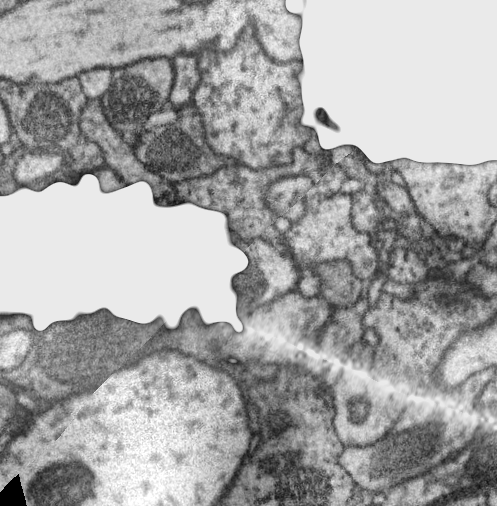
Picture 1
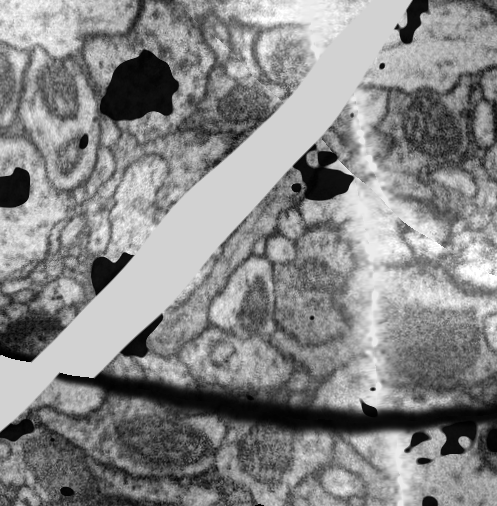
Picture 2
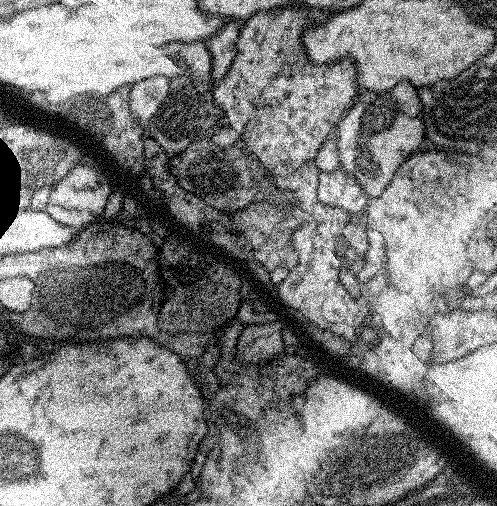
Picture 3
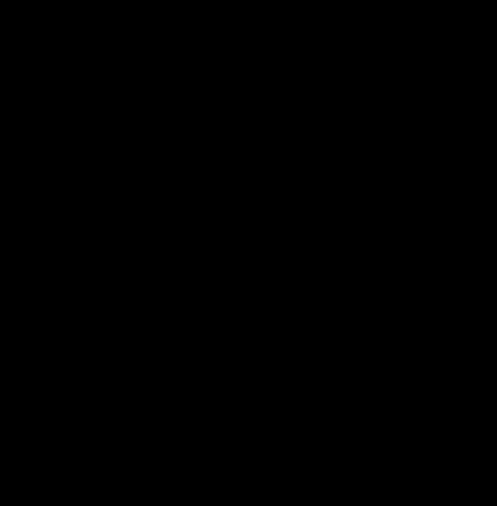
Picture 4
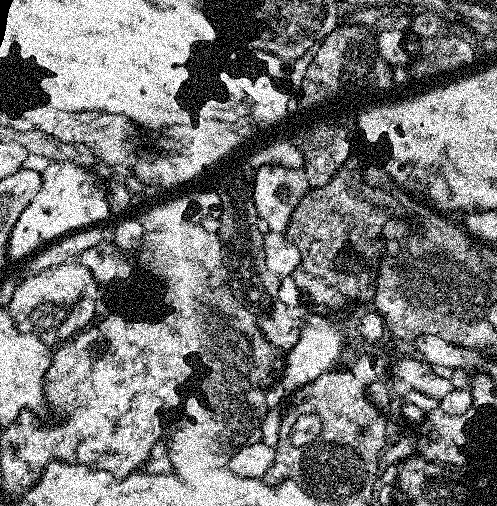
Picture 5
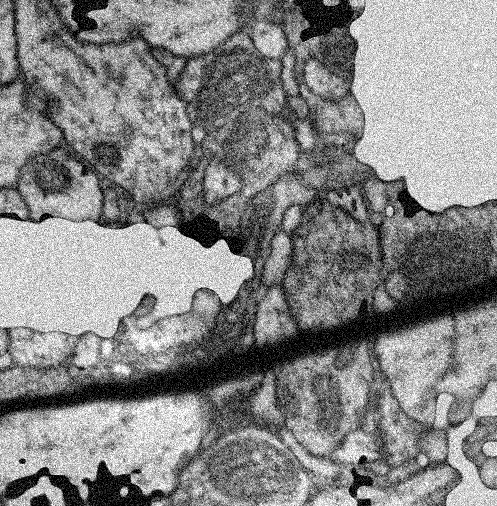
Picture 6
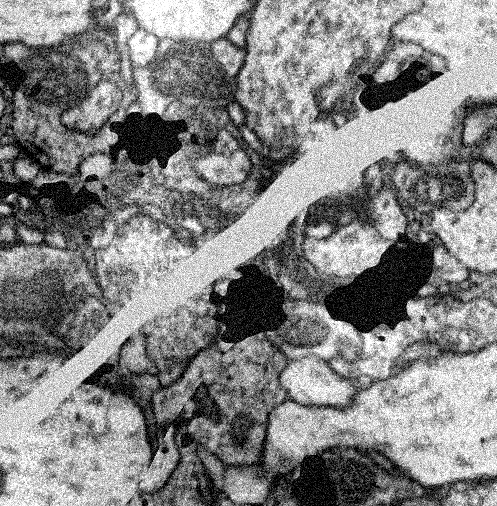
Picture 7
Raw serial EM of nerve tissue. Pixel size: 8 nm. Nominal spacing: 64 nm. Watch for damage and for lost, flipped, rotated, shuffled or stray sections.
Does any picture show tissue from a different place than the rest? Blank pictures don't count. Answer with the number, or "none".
none

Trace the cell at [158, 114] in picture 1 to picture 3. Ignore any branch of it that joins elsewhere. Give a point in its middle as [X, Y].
[227, 137]

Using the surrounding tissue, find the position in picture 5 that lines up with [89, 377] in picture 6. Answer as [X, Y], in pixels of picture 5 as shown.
[121, 175]

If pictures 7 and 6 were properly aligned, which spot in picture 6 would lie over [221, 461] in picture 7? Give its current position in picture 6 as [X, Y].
[355, 414]

